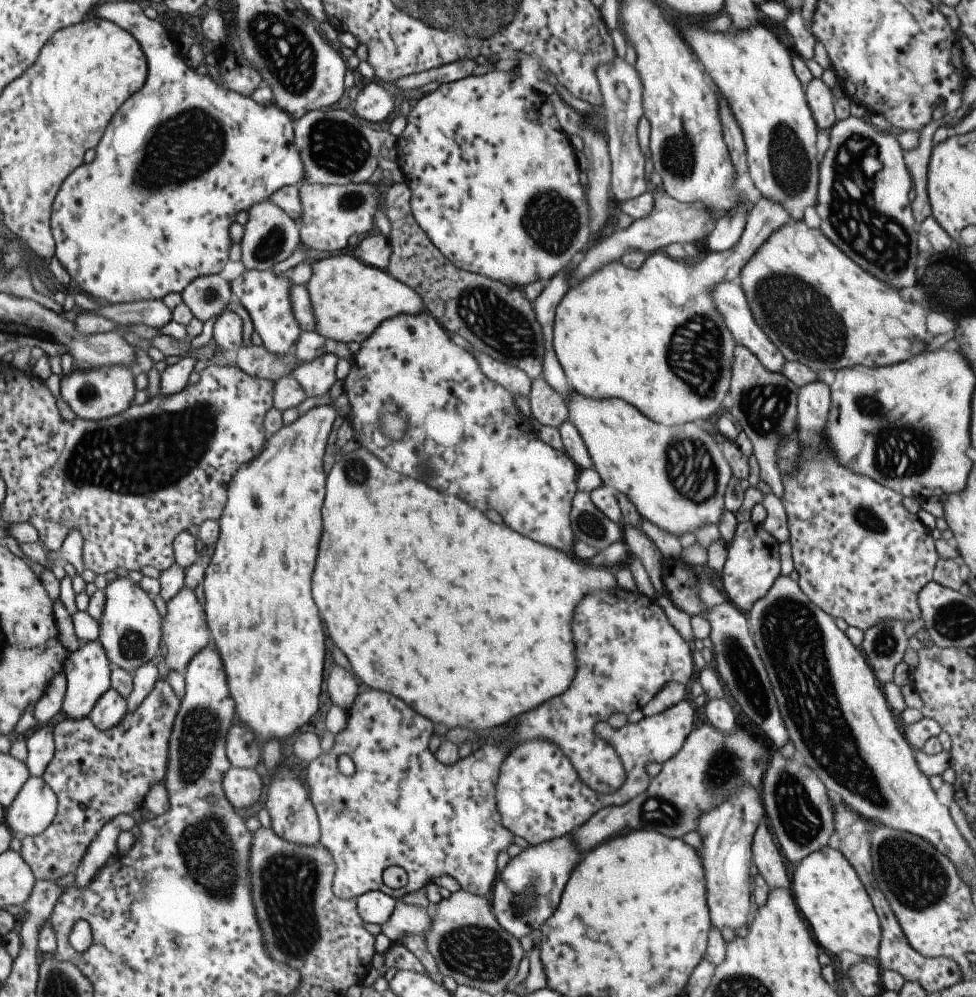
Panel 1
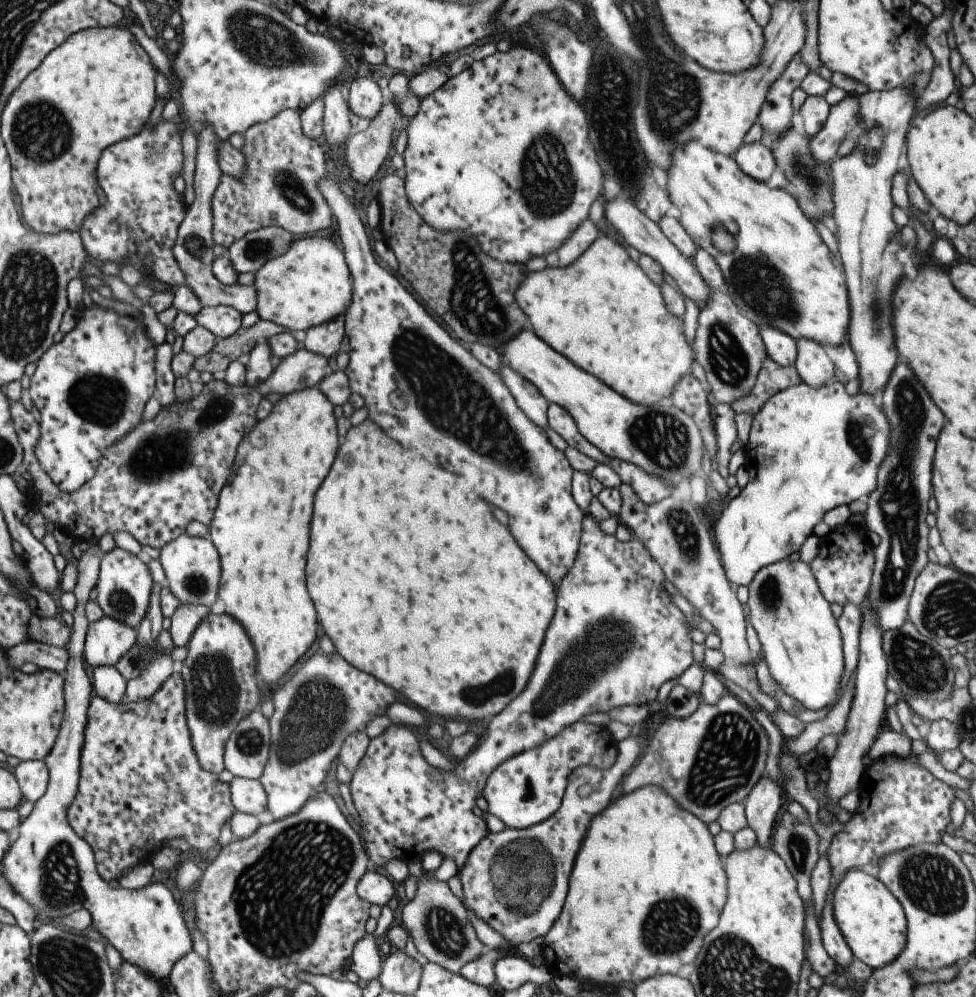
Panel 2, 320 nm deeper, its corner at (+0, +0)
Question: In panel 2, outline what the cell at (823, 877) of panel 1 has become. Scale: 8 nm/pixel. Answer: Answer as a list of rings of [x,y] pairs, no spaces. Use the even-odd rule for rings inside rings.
[[[859,869],[846,872],[832,892],[832,913],[849,950],[869,968],[895,960],[906,943],[906,920],[899,901],[878,879]]]

